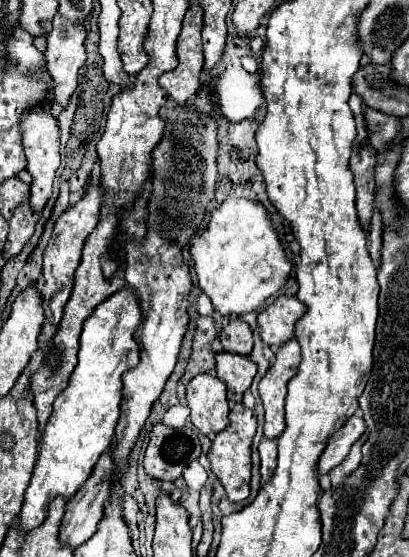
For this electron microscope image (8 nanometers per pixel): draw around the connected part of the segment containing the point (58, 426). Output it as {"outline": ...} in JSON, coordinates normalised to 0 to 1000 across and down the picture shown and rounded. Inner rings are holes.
{"outline":[[[320,517],[281,524],[271,535],[262,535],[257,542],[247,542],[247,546],[227,557],[227,564],[208,575],[208,582],[203,582],[203,596],[198,596],[193,650],[188,650],[188,657],[183,657],[183,664],[178,664],[178,671],[174,671],[174,679],[169,679],[169,686],[164,686],[164,697],[159,697],[159,700],[154,700],[154,704],[134,715],[134,722],[130,722],[130,740],[125,740],[125,747],[120,747],[120,758],[115,758],[115,765],[110,765],[110,772],[105,772],[100,786],[95,786],[90,833],[86,833],[86,840],[81,840],[81,855],[76,855],[71,876],[61,880],[61,890],[56,890],[56,912],[51,912],[51,923],[46,923],[46,948],[51,948],[51,952],[71,955],[71,952],[90,948],[90,944],[110,934],[115,916],[120,916],[120,905],[125,905],[139,890],[154,890],[159,898],[178,894],[178,890],[183,890],[183,883],[188,883],[188,880],[208,869],[208,862],[213,862],[213,858],[218,858],[218,851],[227,847],[227,840],[232,840],[232,833],[237,833],[242,819],[247,819],[247,815],[252,815],[252,811],[271,801],[271,794],[276,794],[276,776],[281,776],[281,761],[286,761],[286,750],[291,750],[291,725],[296,725],[296,715],[301,715],[301,686],[296,686],[296,675],[301,675],[301,668],[306,668],[306,664],[325,661],[325,657],[340,650],[340,621],[335,621],[335,614],[330,614],[330,607],[325,607],[325,596],[330,596],[330,589],[340,585],[340,578],[345,578],[345,553],[335,549],[335,535],[325,531],[325,521],[320,521]]]}

